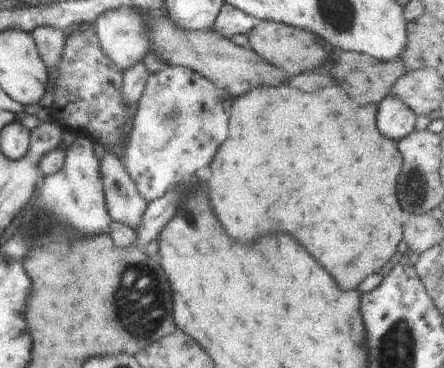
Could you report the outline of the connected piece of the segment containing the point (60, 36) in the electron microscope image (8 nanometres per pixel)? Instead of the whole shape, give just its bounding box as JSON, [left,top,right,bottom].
[31,26,67,71]

